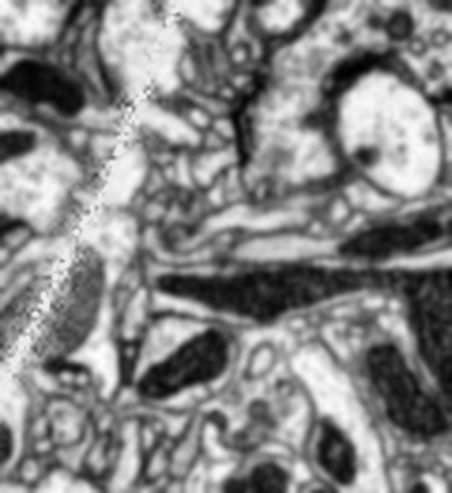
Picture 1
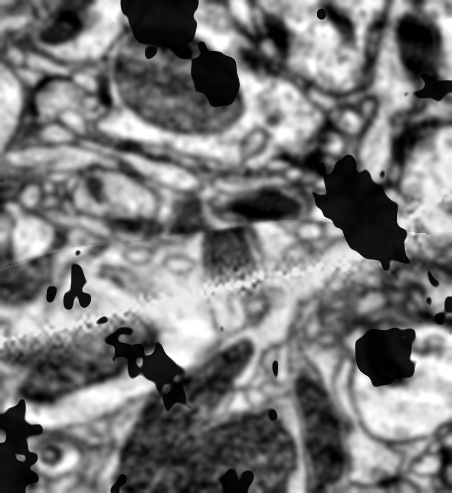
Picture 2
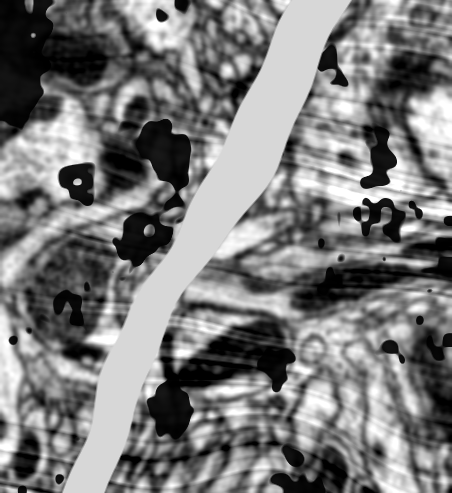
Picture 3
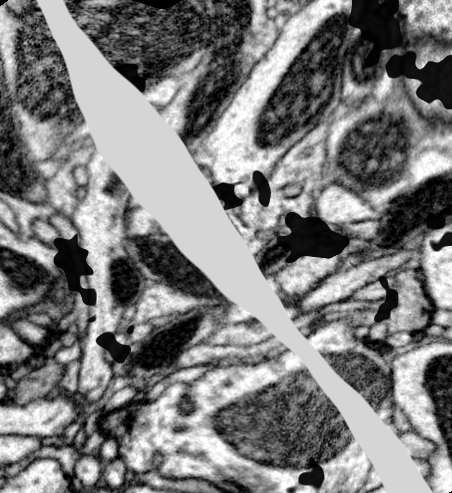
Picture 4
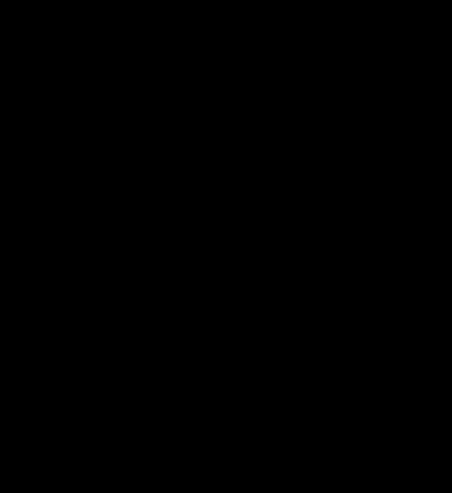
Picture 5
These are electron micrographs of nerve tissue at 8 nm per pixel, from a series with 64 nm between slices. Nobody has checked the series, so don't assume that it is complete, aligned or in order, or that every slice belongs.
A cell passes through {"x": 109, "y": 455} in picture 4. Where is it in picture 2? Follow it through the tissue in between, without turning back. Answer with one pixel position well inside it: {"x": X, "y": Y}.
{"x": 331, "y": 143}

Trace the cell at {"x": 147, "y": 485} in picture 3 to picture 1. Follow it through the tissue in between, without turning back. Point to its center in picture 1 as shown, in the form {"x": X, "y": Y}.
{"x": 96, "y": 463}

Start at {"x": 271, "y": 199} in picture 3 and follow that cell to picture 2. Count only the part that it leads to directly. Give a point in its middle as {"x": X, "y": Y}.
{"x": 308, "y": 231}

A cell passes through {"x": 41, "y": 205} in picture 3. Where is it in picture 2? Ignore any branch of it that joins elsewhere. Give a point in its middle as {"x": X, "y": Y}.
{"x": 269, "y": 48}

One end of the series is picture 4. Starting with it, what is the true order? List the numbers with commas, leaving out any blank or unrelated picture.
4, 2, 1, 3

